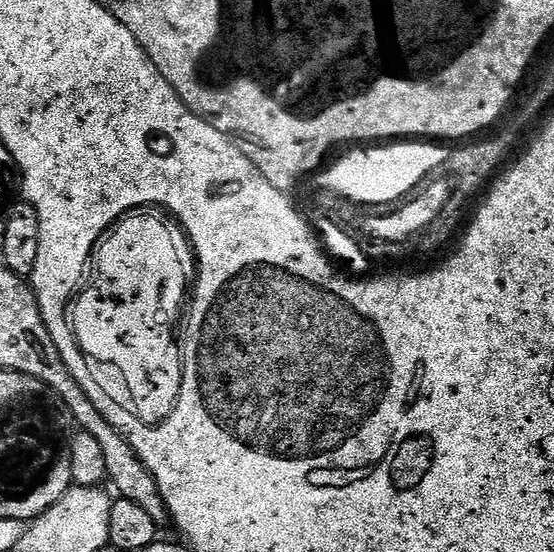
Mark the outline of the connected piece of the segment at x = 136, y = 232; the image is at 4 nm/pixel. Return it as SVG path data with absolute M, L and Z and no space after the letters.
M128 215L116 222L103 237L100 238L94 250L94 269L96 265L96 275L94 283L88 290L85 288L83 292L75 298L74 308L70 313L70 324L72 332L76 335L76 344L80 346L87 358L94 357L101 364L107 366L111 361L116 362L118 369L123 369L126 383L130 384L133 396L136 396L135 406L140 407L140 414L147 421L160 421L160 417L164 417L164 413L168 413L168 409L172 409L172 397L176 397L176 385L179 384L180 369L176 366L176 351L172 349L172 316L179 309L185 308L186 301L184 296L189 296L190 281L188 285L188 272L194 269L194 250L190 244L189 238L186 236L183 228L179 224L173 223L171 220L163 221L160 217L140 217L144 215Z

